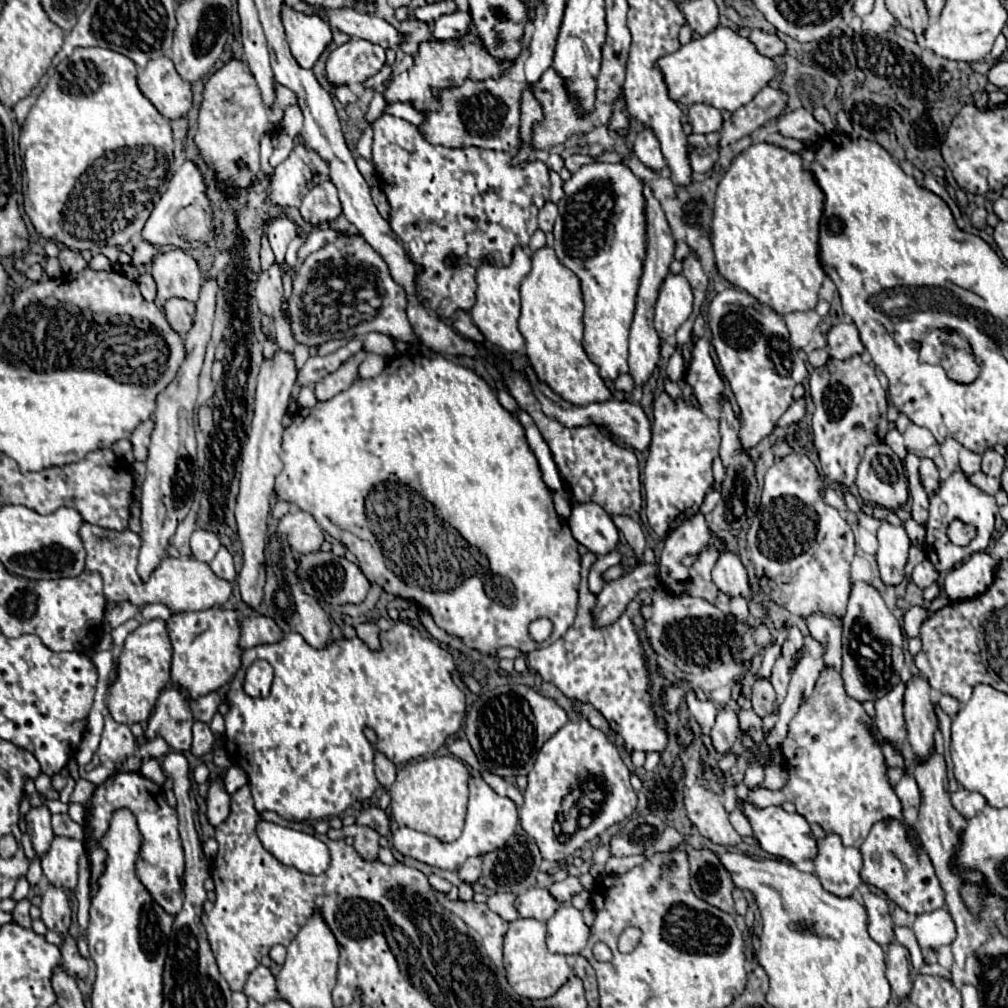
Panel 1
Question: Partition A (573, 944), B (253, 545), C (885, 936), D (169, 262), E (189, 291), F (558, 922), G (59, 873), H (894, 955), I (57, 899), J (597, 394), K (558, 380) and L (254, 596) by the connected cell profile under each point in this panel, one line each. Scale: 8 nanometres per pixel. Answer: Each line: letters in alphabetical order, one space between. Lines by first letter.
A F
B L
C
D E
G
H
I
J K

